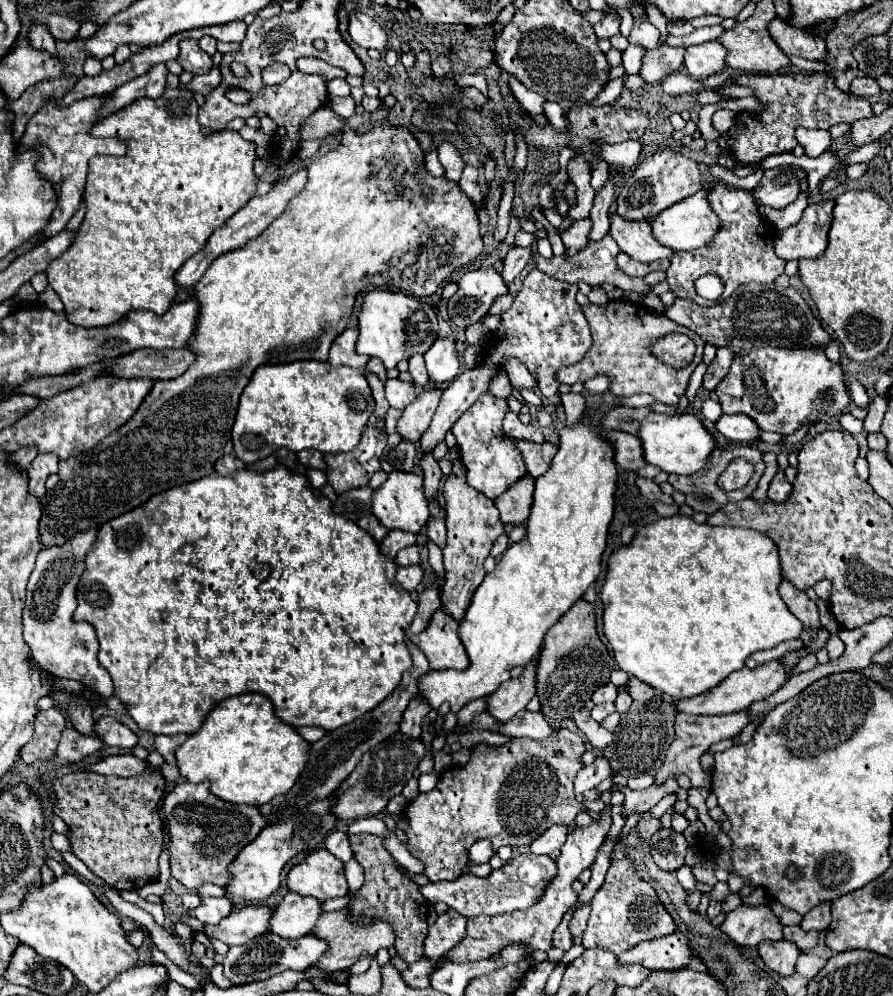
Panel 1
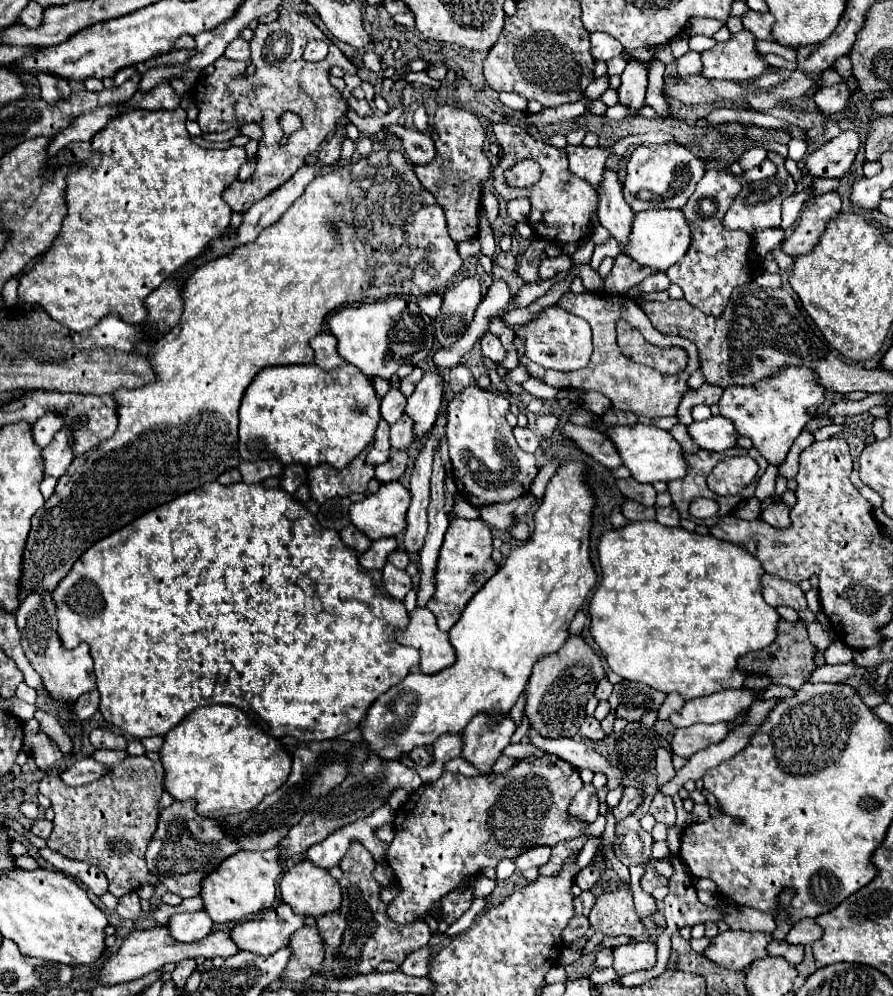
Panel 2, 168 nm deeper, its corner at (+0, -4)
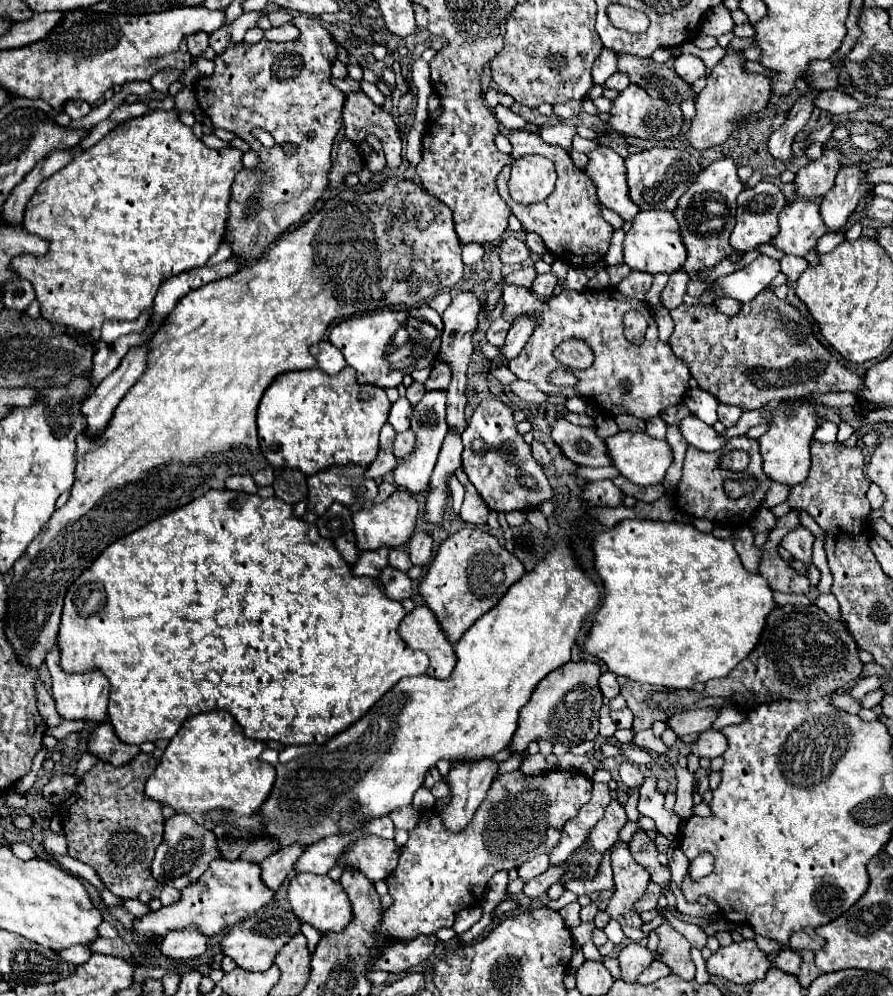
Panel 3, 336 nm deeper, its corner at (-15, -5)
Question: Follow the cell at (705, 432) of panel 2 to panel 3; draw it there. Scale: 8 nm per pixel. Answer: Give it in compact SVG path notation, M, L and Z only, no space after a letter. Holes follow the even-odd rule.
M687 416L687 418L679 424L679 428L681 428L683 438L685 438L691 446L695 446L695 448L699 448L699 450L705 450L705 452L717 452L717 450L723 448L723 444L727 444L727 440L729 440L729 438L725 438L723 434L715 432L713 426L703 424L697 416Z

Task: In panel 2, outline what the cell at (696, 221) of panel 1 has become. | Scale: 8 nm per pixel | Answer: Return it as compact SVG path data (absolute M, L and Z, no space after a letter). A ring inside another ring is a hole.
M648 209L634 215L632 231L626 243L626 255L642 267L666 271L684 257L690 239L690 227L688 223L684 223L684 215L680 215L680 209Z

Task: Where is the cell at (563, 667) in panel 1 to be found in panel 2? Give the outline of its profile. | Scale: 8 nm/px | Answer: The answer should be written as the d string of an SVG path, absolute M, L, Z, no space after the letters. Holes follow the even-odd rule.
M580 635L568 637L564 647L556 655L540 659L540 663L536 663L532 671L532 677L526 687L524 707L524 715L528 717L530 727L536 729L538 735L550 739L576 737L586 717L586 703L594 695L594 689L602 677L602 661L592 651L592 647L588 647Z

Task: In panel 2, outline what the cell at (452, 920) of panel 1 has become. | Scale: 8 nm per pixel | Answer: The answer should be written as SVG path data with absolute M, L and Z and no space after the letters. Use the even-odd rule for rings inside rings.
M422 947L420 951L414 951L408 955L408 959L400 965L400 971L410 977L426 977L428 975L428 957L430 957L430 947Z

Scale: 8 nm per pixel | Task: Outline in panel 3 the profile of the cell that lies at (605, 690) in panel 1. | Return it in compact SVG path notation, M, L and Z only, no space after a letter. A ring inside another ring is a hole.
M603 672L601 690L603 690L603 696L609 700L619 694L619 682L617 682L617 676L613 672Z

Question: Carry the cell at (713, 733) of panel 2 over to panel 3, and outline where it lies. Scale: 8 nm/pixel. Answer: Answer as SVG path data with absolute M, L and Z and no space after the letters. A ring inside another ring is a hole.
M707 730L697 736L697 740L691 744L691 752L697 754L699 758L717 758L723 756L727 750L727 738L723 736L721 730Z

